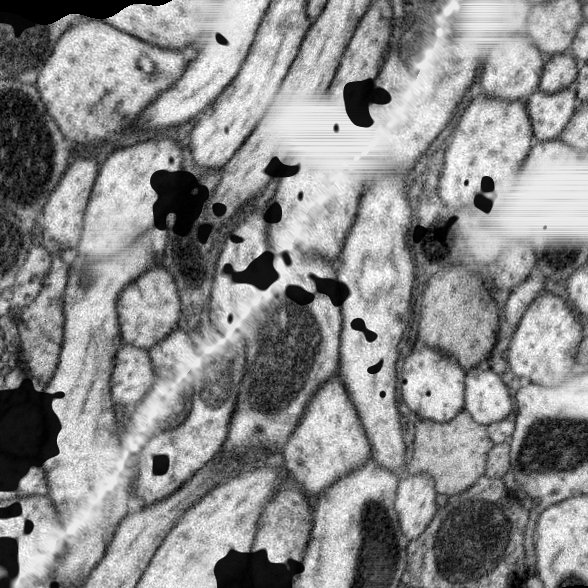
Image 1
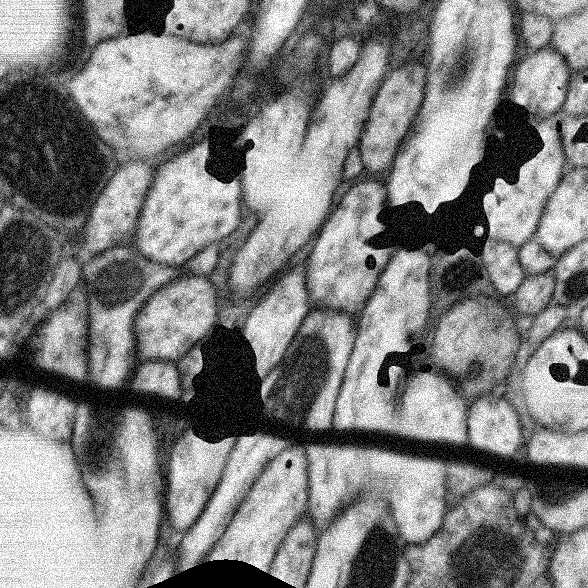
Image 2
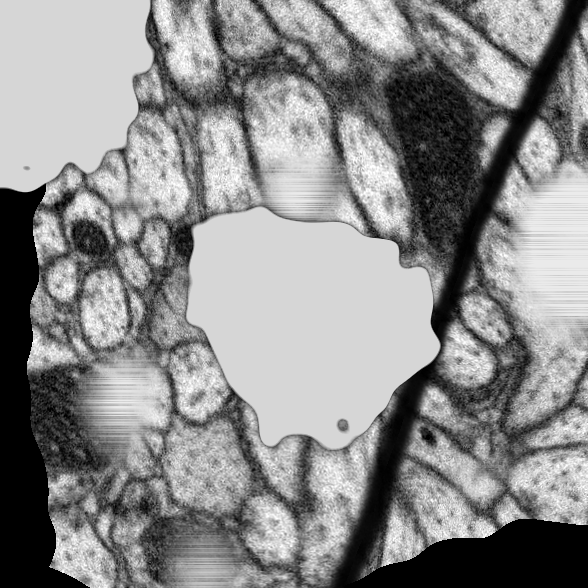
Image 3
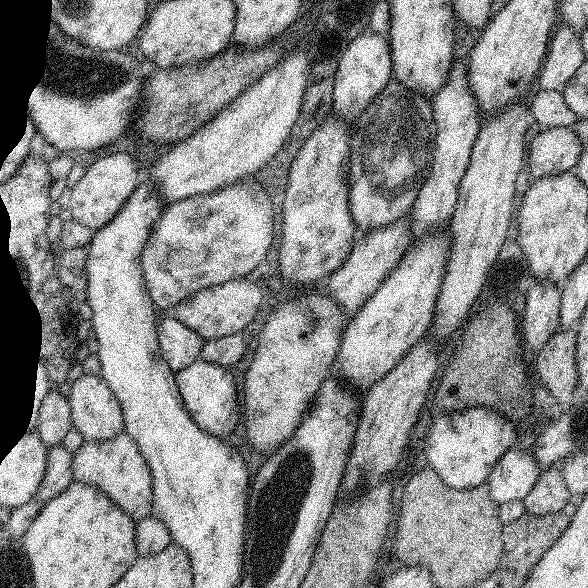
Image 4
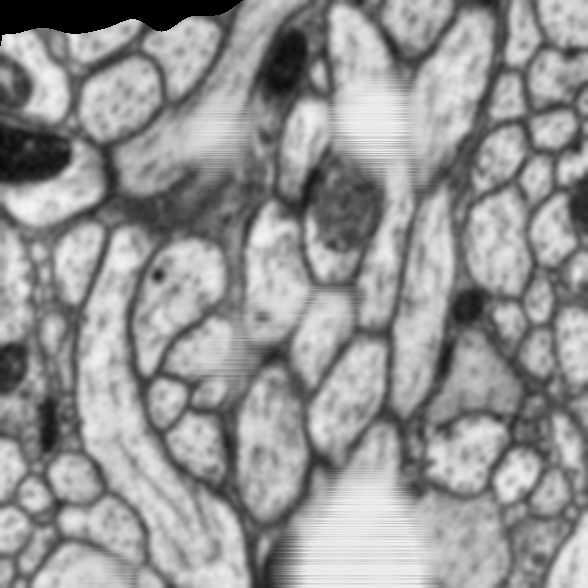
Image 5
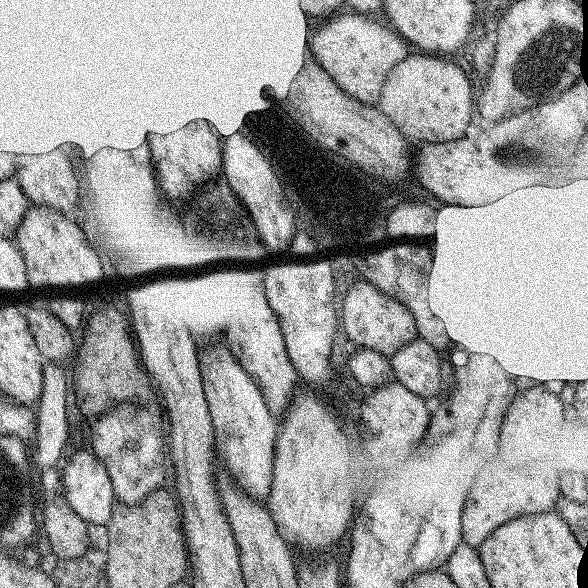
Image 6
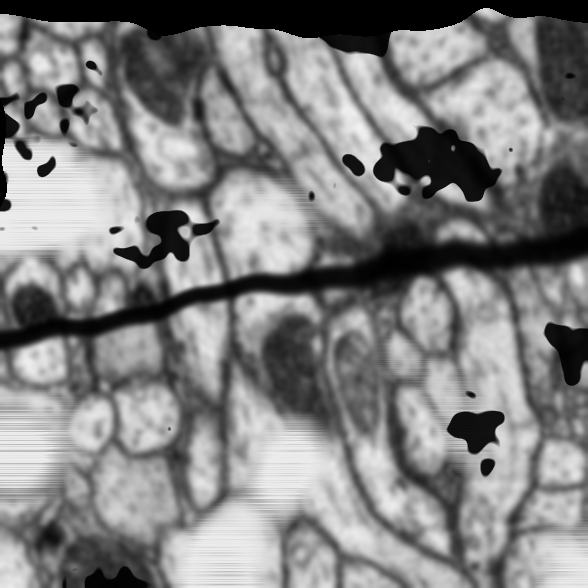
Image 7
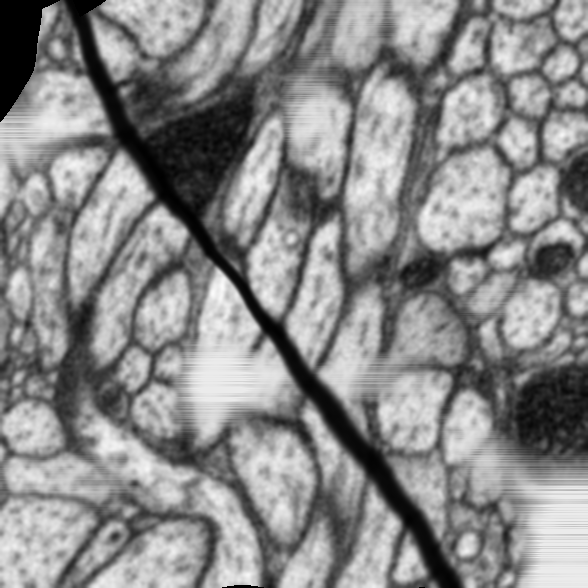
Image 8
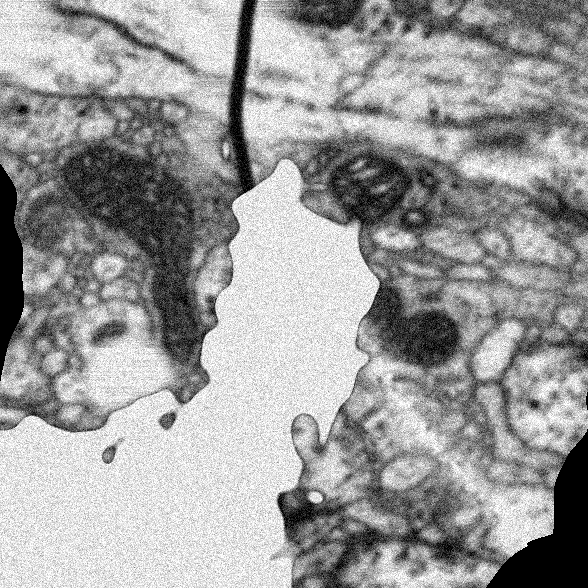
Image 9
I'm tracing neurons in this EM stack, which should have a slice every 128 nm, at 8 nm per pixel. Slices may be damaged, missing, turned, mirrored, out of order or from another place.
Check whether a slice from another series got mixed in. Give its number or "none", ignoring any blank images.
9

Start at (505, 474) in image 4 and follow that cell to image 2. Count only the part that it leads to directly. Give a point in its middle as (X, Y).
(493, 427)

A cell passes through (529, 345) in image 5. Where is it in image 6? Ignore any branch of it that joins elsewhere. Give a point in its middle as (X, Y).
(53, 338)

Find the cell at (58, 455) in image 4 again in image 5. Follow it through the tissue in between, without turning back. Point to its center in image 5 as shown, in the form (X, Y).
(44, 538)

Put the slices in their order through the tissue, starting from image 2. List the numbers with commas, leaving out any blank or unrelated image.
2, 1, 7, 3, 8, 6, 5, 4

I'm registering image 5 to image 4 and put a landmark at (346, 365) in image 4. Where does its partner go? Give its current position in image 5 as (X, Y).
(324, 409)

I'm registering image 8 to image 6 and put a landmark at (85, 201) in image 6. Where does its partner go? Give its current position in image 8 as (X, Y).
(423, 158)

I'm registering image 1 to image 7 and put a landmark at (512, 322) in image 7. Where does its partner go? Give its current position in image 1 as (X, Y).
(67, 308)

